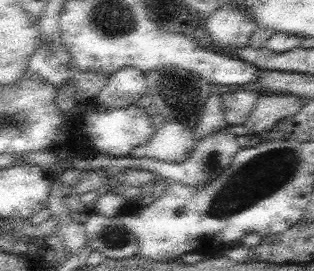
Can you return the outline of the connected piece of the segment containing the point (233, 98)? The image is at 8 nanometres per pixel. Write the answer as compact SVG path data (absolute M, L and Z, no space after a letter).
M244 87L242 90L236 90L236 92L221 94L221 104L224 108L227 125L243 124L250 117L261 94L259 89L252 87Z

